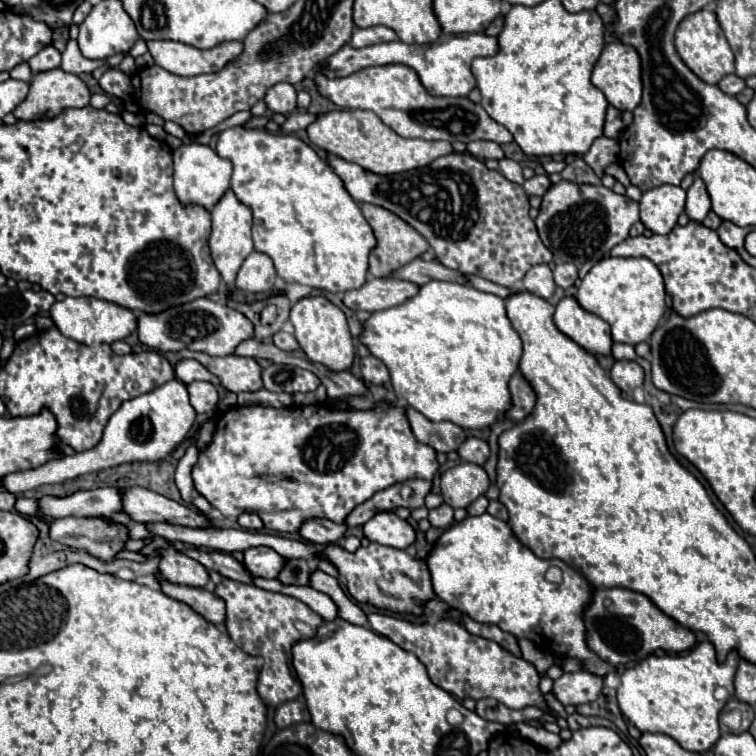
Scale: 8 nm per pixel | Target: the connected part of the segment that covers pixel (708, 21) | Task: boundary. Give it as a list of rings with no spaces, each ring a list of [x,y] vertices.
[[[702,9],[698,13],[692,13],[678,25],[676,51],[682,57],[682,61],[706,83],[716,85],[722,77],[734,73],[734,53],[724,37],[724,31],[720,29],[716,13],[710,9]]]

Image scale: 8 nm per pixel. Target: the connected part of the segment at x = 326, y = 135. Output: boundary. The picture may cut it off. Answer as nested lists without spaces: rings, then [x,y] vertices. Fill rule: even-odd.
[[[330,111],[320,115],[308,129],[308,137],[310,141],[344,159],[350,163],[356,163],[360,167],[364,167],[366,171],[378,173],[378,175],[392,175],[392,173],[404,173],[410,169],[418,169],[424,167],[428,163],[432,163],[434,159],[452,153],[452,145],[448,141],[426,141],[426,139],[404,139],[400,135],[396,135],[390,127],[386,127],[378,115],[374,115],[372,111]]]

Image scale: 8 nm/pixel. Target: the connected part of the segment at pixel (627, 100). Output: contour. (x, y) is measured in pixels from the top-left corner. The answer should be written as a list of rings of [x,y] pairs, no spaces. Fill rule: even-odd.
[[[608,43],[594,65],[592,83],[606,95],[608,103],[620,111],[632,111],[642,97],[642,65],[632,45]]]

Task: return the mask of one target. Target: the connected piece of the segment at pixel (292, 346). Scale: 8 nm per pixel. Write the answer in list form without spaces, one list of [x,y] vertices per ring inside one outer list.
[[[278,331],[278,335],[274,335],[274,345],[280,347],[282,351],[296,351],[296,349],[300,349],[298,341],[294,339],[294,335],[290,335],[286,331]]]

